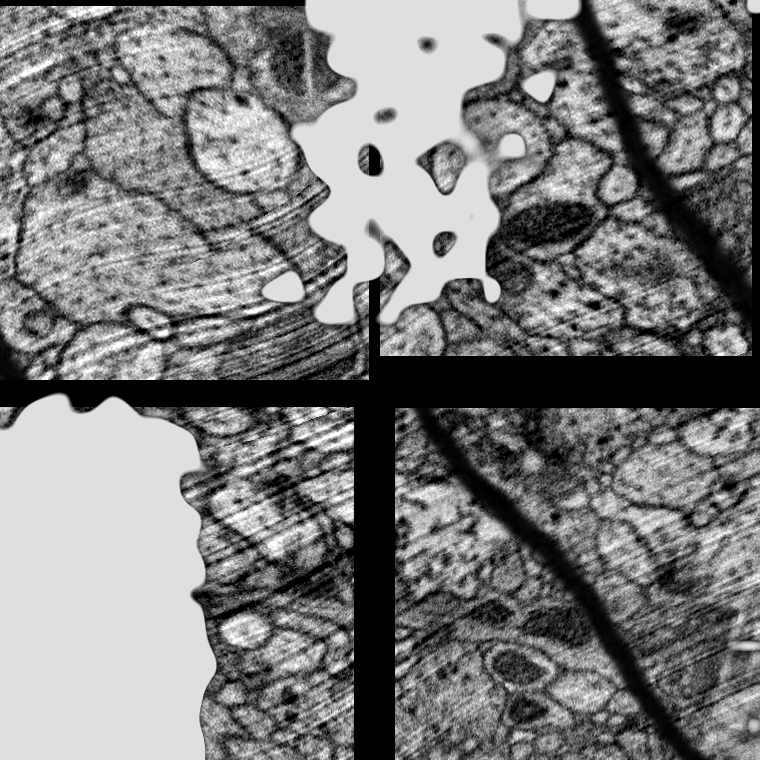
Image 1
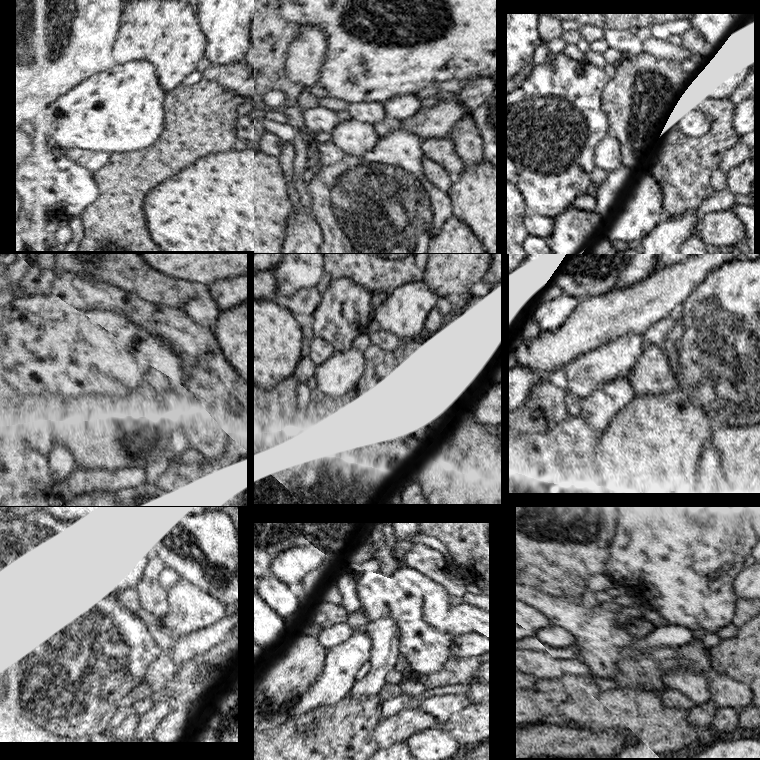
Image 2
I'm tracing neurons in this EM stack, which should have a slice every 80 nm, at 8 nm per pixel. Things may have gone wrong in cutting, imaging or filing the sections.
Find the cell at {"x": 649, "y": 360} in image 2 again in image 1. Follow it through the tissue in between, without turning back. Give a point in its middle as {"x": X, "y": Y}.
{"x": 457, "y": 327}

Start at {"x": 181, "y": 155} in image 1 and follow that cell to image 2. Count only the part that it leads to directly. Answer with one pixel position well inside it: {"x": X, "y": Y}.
{"x": 201, "y": 118}

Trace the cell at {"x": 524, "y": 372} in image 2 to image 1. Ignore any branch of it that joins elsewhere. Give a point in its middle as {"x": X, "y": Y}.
{"x": 325, "y": 435}

